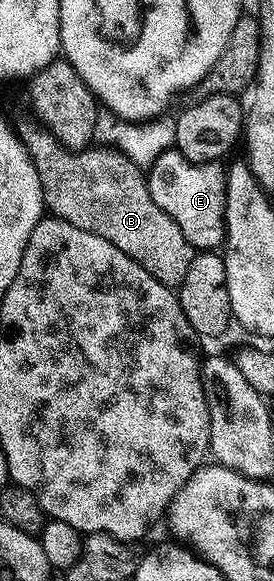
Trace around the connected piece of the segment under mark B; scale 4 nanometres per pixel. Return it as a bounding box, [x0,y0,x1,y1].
[19,123,195,290]

